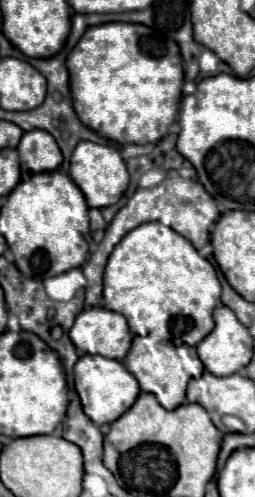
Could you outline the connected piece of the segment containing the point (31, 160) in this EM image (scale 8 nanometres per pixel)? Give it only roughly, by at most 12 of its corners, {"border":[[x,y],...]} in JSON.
{"border":[[24,132],[16,150],[32,172],[52,172],[62,152],[48,132]]}

